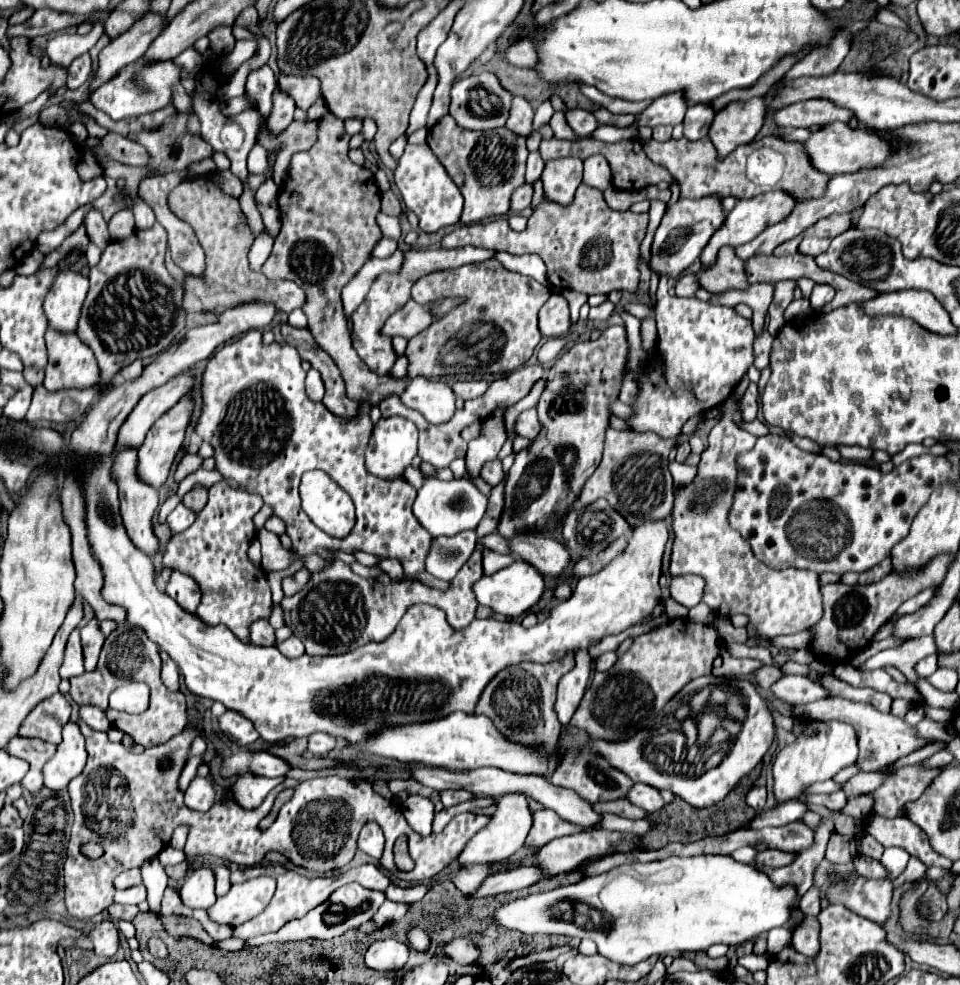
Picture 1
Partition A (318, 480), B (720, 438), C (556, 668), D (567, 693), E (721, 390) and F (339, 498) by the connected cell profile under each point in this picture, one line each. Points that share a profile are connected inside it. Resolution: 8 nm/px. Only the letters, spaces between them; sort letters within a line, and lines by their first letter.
A F
B
C
D
E

